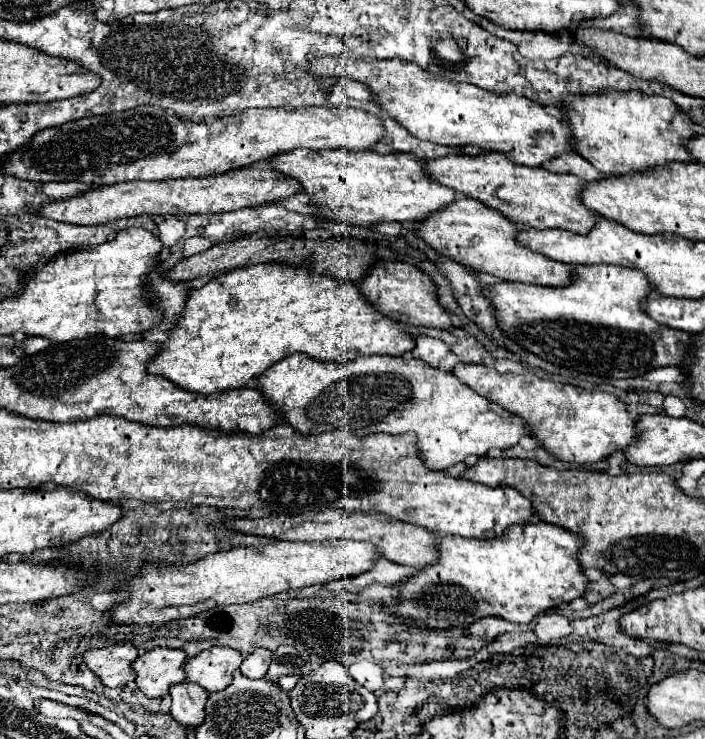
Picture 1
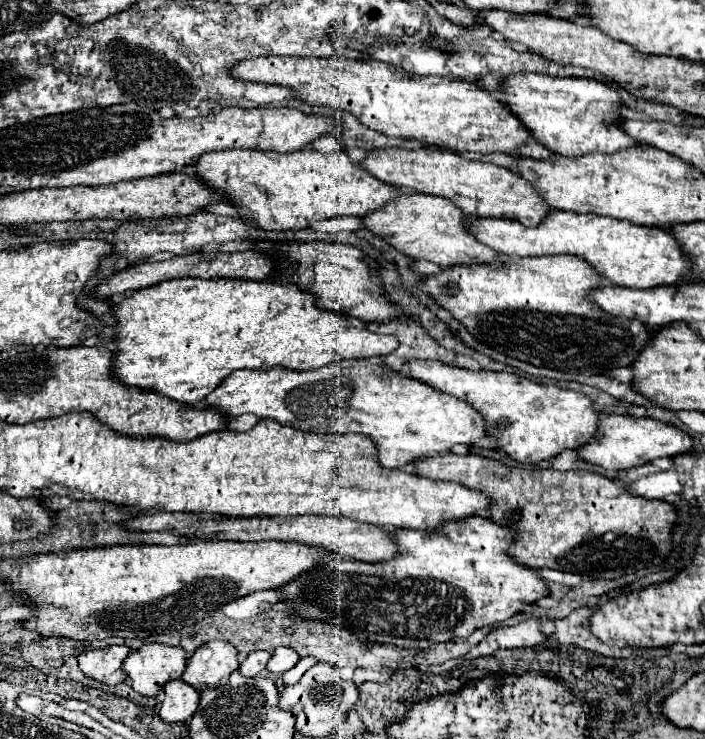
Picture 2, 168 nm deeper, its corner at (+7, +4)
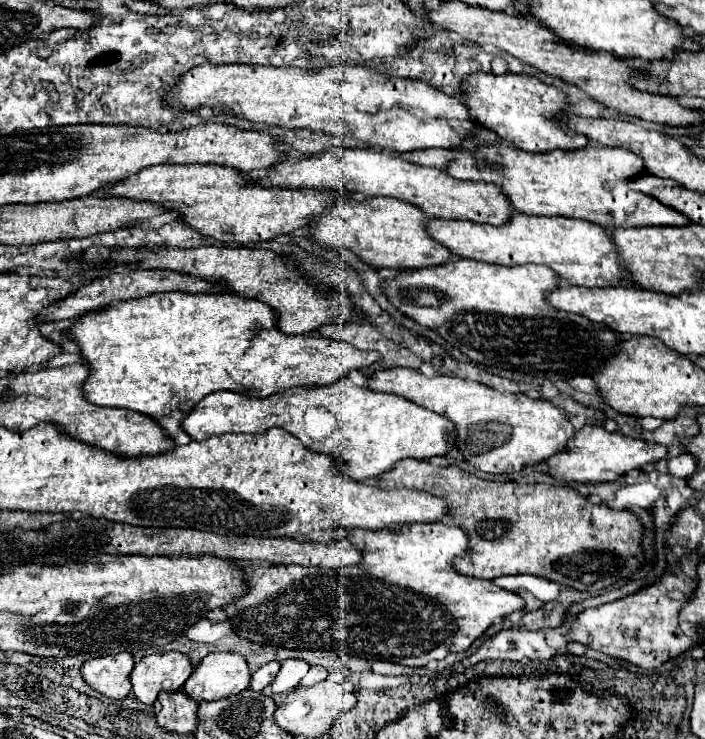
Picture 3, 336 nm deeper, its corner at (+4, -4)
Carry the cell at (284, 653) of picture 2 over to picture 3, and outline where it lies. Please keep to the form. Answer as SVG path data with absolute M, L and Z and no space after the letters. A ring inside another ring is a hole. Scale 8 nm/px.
M286 660L286 662L282 662L280 674L276 674L276 680L272 682L272 692L274 694L284 694L284 692L290 692L290 690L298 688L298 684L306 676L308 668L310 666L304 660Z

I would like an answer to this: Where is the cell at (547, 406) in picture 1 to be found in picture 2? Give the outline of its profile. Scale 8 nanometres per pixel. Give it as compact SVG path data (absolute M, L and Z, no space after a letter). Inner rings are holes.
M413 360L409 362L407 376L473 404L487 420L489 436L499 440L499 450L519 462L537 464L555 458L563 450L581 448L595 438L599 428L599 412L589 396L559 386L537 384L509 372L467 370L439 360Z

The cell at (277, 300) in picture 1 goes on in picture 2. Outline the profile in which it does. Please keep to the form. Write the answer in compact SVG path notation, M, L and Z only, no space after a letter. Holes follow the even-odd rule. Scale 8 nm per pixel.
M181 278L181 280L167 280L161 284L155 284L151 288L139 290L135 296L119 302L115 308L115 316L119 320L119 328L117 328L117 338L115 342L117 346L117 356L115 356L115 376L125 382L127 386L137 386L137 388L151 388L163 396L169 396L177 402L183 404L197 404L199 400L203 400L209 392L213 392L219 384L221 378L227 378L231 372L241 370L241 368L269 368L273 364L281 364L283 368L291 368L291 370L315 370L321 368L325 364L337 362L337 360L353 360L353 358L373 358L373 356L385 356L391 354L399 342L395 336L389 334L375 334L367 328L365 322L349 318L341 312L333 312L333 310L321 310L317 306L317 298L315 294L301 290L297 284L293 282L275 282L275 280L241 280L241 278Z

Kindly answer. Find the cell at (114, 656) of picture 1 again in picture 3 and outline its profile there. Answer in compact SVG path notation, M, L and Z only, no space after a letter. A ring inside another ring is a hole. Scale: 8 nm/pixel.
M120 652L112 656L102 656L94 660L86 660L80 668L86 684L108 698L122 700L130 694L130 672L134 668L134 660L130 652Z

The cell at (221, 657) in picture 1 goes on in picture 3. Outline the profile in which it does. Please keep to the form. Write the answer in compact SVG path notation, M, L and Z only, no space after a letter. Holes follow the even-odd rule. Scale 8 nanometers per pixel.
M232 652L208 654L184 684L184 692L196 702L222 700L248 690L250 670L244 656Z

